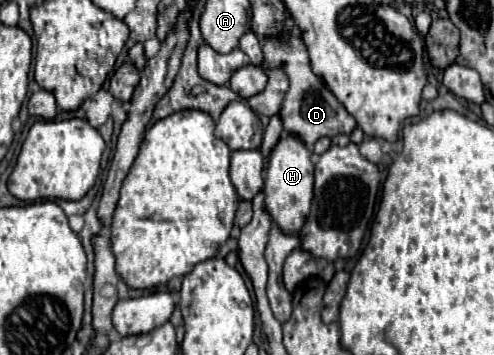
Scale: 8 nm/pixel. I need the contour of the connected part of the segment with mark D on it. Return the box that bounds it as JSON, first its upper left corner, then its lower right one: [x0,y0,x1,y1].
[263,34,355,148]

